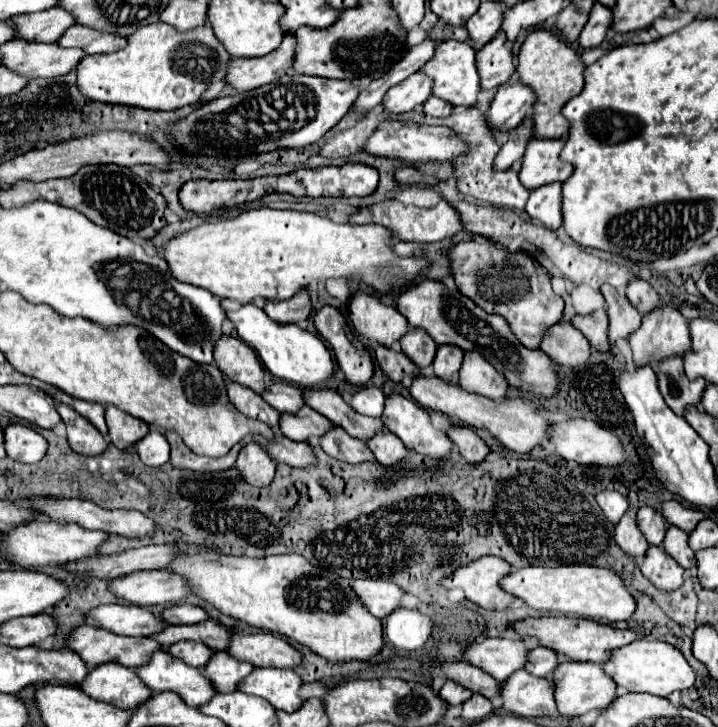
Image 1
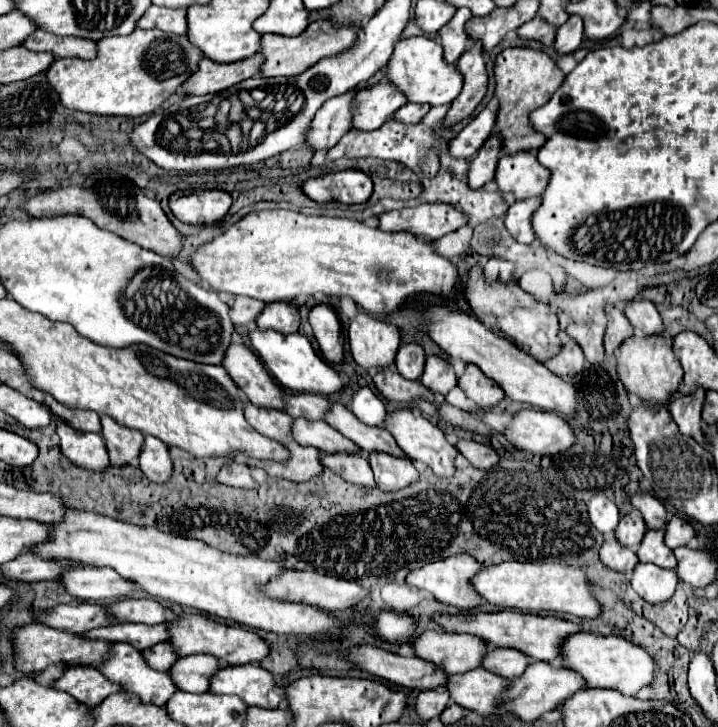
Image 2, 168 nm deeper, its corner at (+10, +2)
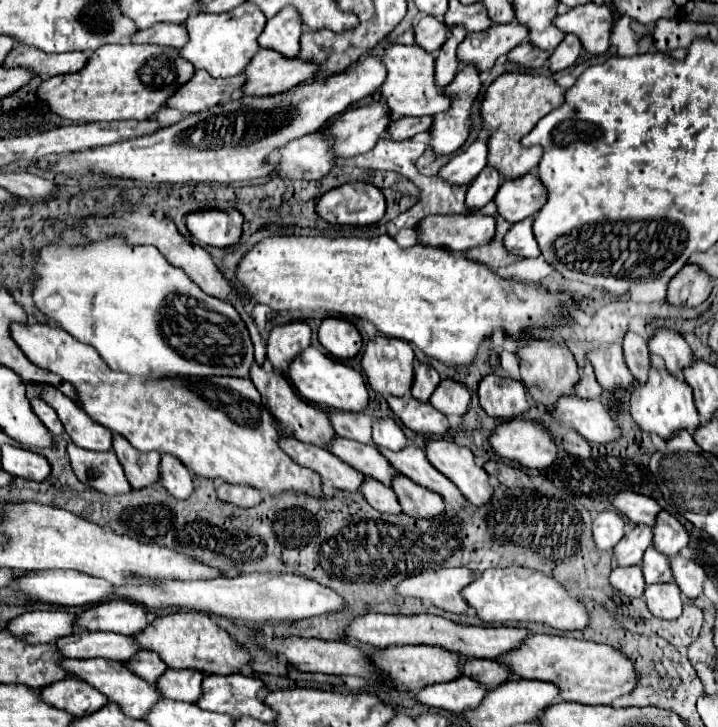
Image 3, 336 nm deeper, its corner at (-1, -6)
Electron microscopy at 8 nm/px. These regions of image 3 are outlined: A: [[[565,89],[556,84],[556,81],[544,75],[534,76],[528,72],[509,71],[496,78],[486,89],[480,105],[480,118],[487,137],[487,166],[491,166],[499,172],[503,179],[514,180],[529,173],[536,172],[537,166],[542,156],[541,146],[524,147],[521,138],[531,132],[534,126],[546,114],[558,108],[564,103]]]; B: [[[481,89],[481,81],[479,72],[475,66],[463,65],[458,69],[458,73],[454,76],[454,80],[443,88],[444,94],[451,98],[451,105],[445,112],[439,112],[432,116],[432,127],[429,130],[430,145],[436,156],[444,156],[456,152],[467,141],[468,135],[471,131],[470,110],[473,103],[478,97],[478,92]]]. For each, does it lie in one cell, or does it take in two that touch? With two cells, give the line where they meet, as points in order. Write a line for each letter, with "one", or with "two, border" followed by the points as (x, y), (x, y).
A: one
B: one

